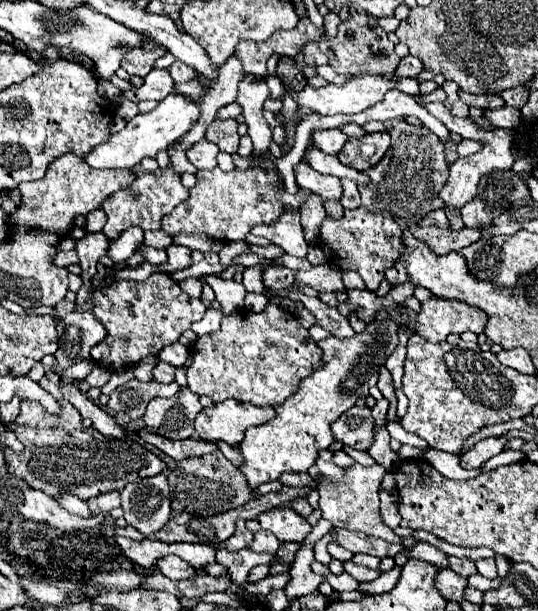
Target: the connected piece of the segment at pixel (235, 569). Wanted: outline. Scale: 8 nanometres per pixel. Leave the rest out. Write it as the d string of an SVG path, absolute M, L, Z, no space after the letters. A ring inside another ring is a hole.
M219 547L217 551L217 563L221 563L231 579L235 581L235 585L241 585L245 587L247 585L247 573L251 571L251 567L259 565L259 563L267 563L272 565L276 563L275 554L255 553L251 549L243 549L243 551L235 551L235 553L229 553L225 547Z

